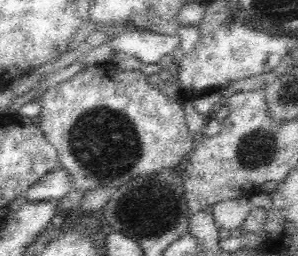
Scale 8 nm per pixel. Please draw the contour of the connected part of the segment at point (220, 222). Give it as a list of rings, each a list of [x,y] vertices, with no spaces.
[[[234,197],[211,206],[210,213],[219,230],[231,232],[243,226],[252,208],[248,197]]]

